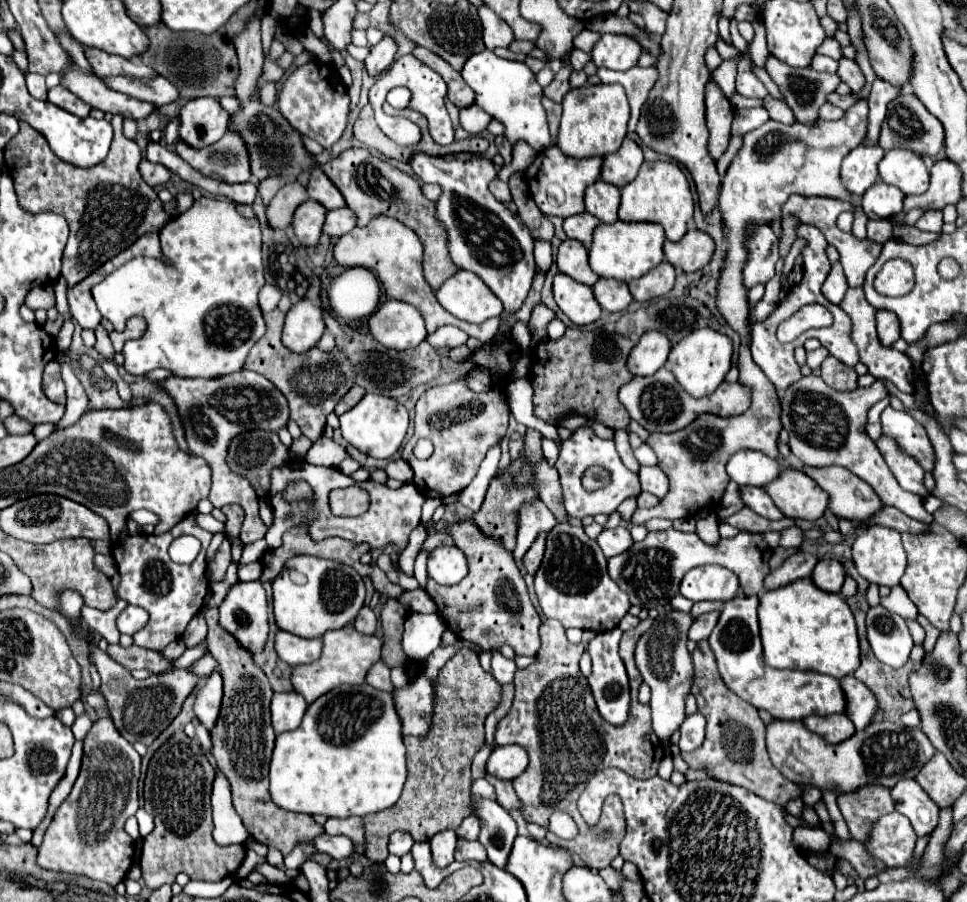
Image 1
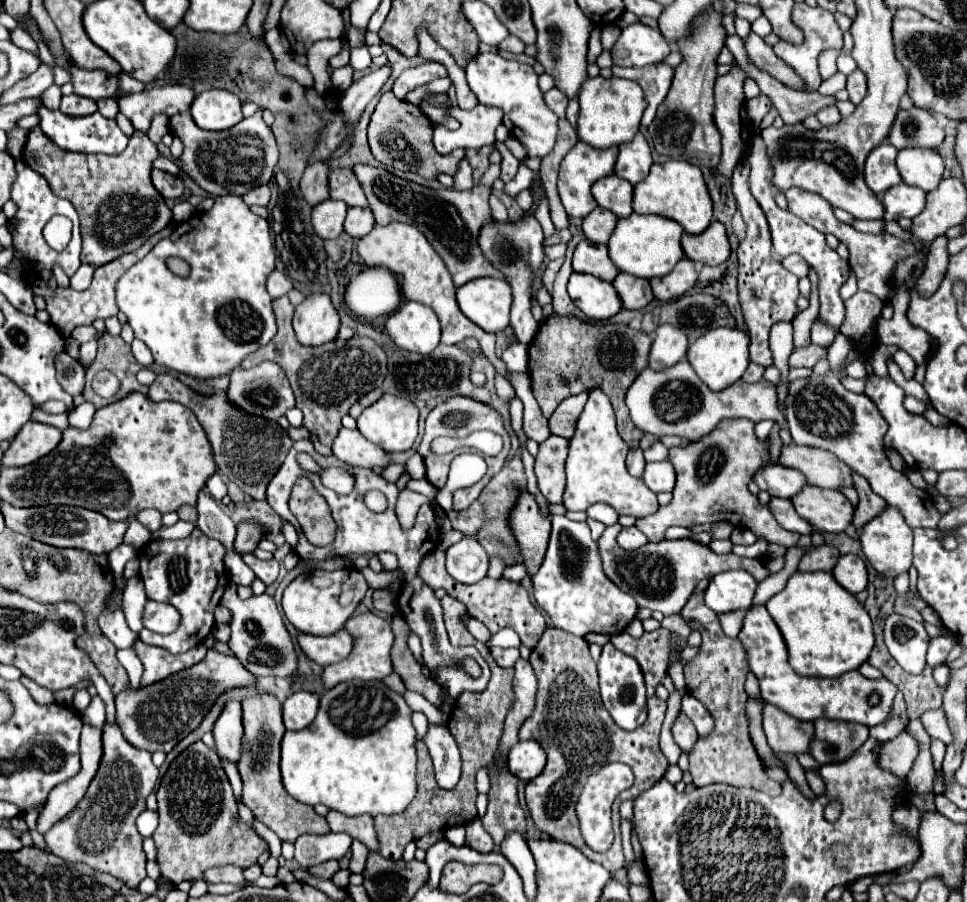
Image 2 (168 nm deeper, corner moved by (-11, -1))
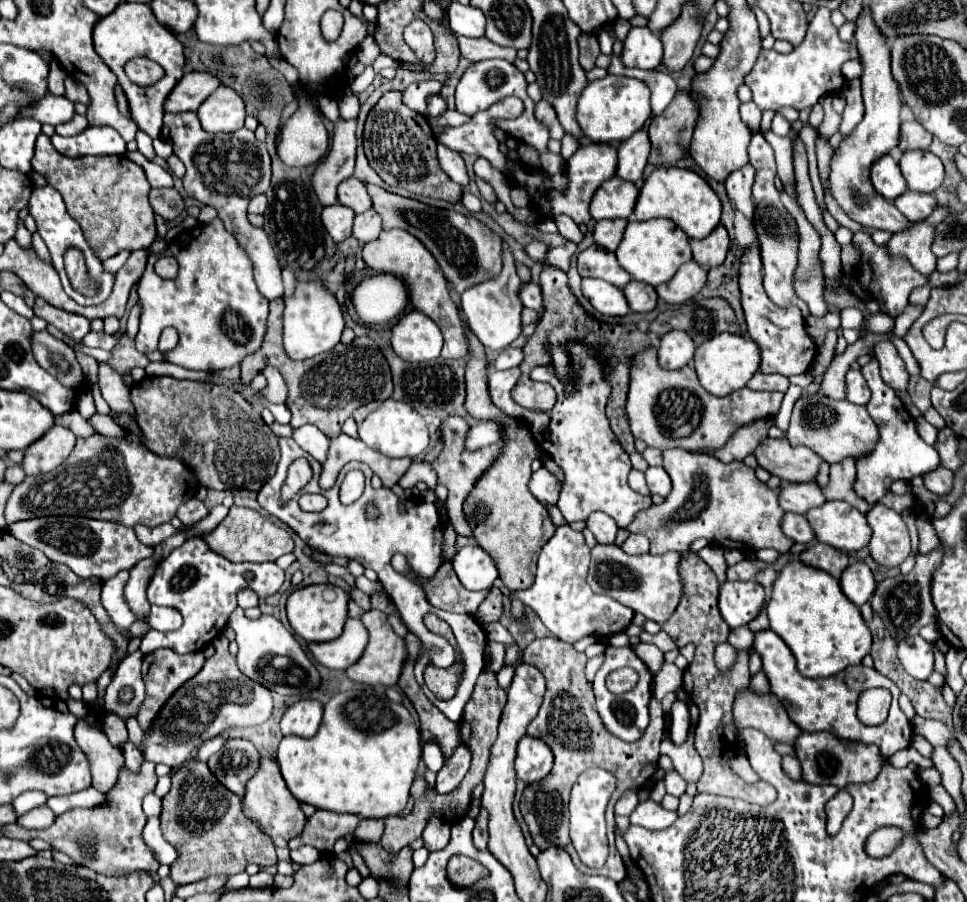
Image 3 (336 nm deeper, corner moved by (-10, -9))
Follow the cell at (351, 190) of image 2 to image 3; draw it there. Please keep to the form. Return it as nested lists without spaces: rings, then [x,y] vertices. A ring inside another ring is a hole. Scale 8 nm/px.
[[[350,177],[338,187],[338,203],[352,207],[356,213],[364,213],[372,207],[372,199],[366,191],[366,183]]]

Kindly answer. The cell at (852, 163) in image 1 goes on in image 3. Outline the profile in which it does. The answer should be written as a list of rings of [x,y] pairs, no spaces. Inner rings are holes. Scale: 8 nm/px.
[[[890,155],[880,157],[872,165],[870,177],[872,177],[874,189],[880,195],[884,195],[888,201],[894,201],[896,197],[900,197],[906,191],[906,179],[902,177],[898,163]]]

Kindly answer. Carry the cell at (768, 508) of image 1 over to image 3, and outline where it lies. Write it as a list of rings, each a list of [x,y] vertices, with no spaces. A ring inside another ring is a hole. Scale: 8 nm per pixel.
[[[786,513],[782,519],[782,531],[786,537],[794,539],[796,543],[812,543],[814,541],[814,531],[806,519],[806,515],[798,515],[798,513]]]

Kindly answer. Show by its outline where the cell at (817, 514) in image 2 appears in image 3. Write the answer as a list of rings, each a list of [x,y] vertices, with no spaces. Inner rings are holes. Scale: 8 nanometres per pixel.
[[[826,501],[806,517],[814,527],[816,539],[826,545],[848,553],[868,547],[872,529],[866,517],[846,501]]]

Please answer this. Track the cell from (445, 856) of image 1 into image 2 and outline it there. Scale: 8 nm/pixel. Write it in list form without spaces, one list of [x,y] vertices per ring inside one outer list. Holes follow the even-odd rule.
[[[459,825],[459,827],[451,827],[445,831],[445,839],[455,845],[455,847],[463,847],[465,845],[465,827]]]

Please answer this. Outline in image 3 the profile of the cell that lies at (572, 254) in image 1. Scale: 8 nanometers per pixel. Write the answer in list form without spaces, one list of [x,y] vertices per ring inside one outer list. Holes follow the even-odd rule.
[[[592,245],[578,255],[578,273],[582,277],[604,279],[620,289],[626,287],[626,283],[632,279],[622,267],[618,267],[616,255],[600,245]]]

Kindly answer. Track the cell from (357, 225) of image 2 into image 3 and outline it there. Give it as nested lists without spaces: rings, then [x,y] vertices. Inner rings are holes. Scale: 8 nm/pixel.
[[[374,209],[356,215],[356,219],[354,219],[354,237],[360,243],[368,243],[368,241],[378,239],[380,231],[382,231],[382,219]]]

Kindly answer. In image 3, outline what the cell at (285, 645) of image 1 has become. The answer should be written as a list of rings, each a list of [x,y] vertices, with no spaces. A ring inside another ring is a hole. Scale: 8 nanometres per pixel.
[[[348,617],[344,625],[344,633],[326,643],[310,643],[310,651],[316,657],[318,663],[322,663],[328,669],[348,669],[354,665],[368,643],[368,631],[360,617]]]

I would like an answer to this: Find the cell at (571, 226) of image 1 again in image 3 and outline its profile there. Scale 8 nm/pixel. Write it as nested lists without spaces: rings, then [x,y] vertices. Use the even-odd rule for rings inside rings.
[[[600,219],[594,225],[594,241],[608,251],[616,251],[622,241],[628,219]]]

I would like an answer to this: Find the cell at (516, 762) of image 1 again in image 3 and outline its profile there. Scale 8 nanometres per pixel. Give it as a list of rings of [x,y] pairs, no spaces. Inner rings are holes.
[[[524,735],[518,743],[518,757],[516,757],[516,775],[524,783],[536,783],[546,777],[552,769],[552,749],[538,737]]]

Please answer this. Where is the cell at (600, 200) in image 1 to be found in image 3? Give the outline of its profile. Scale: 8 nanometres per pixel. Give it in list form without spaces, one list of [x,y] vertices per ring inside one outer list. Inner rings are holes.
[[[614,175],[612,179],[604,181],[592,197],[590,203],[590,217],[598,219],[626,219],[632,215],[636,205],[638,189],[634,183],[620,179]]]

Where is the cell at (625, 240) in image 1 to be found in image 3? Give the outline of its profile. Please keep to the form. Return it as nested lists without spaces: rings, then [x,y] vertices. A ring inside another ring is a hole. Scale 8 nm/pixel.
[[[670,219],[630,221],[624,231],[624,239],[616,249],[616,257],[632,279],[656,287],[670,281],[682,263],[692,261],[692,249],[688,245],[688,235]]]

